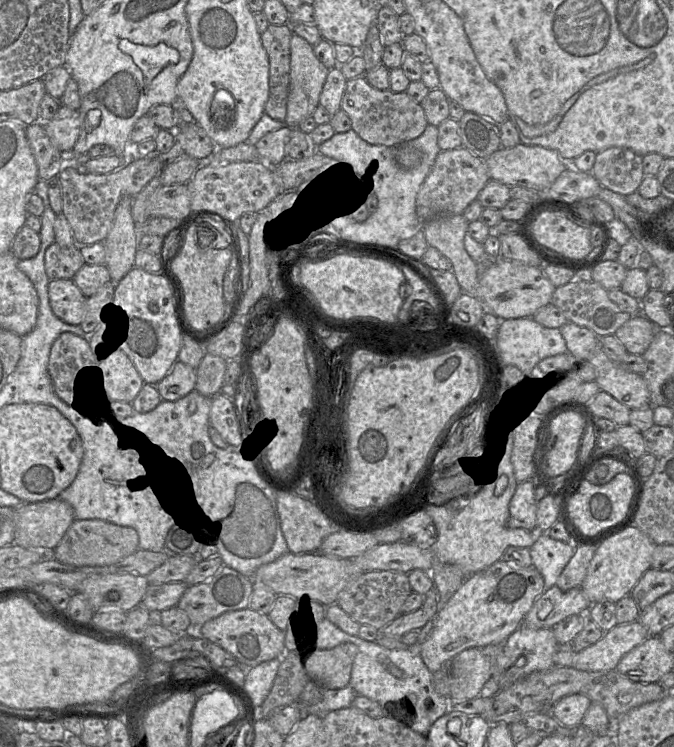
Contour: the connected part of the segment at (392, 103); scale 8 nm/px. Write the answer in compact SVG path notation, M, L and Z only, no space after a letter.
M362 75L347 80L341 102L341 109L351 120L351 127L363 140L373 145L397 146L419 137L428 125L423 107L414 101L406 92L393 92L390 89L380 90L368 83Z

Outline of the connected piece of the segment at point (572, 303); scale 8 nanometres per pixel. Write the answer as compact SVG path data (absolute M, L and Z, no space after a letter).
M572 280L555 288L551 303L558 307L567 321L592 330L598 337L614 335L632 315L610 300L608 291L594 281Z

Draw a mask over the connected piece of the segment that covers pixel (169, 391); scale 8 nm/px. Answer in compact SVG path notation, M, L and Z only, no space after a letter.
M176 361L168 374L157 384L163 400L178 400L195 389L196 369L181 361Z

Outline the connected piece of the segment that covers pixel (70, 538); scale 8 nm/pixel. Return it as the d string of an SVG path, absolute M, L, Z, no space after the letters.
M100 519L74 520L53 549L54 559L76 567L114 564L139 549L135 529Z

